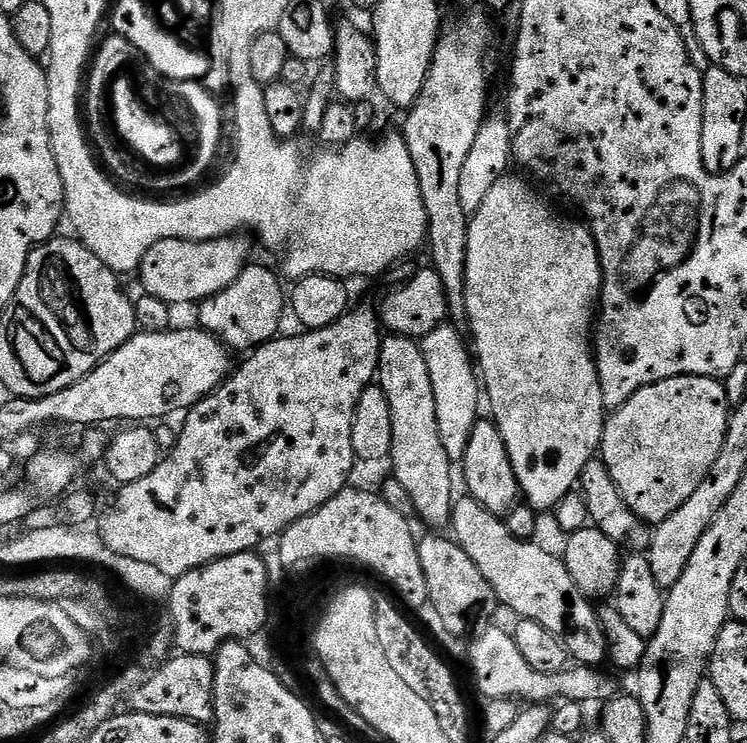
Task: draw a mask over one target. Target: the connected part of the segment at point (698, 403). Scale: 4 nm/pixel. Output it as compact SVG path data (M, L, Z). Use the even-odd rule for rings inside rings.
M675 376L657 384L638 390L623 404L615 409L604 421L604 433L598 453L603 460L610 478L614 478L614 486L618 486L618 494L649 526L661 524L710 474L714 462L724 445L728 433L730 405L727 391L719 379L711 376Z

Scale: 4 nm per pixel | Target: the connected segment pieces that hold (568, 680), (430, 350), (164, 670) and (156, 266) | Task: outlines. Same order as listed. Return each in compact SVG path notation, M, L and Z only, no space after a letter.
M488 628L472 644L468 656L472 659L472 672L476 675L476 688L488 700L500 697L515 698L529 705L543 705L547 702L573 700L585 706L591 705L591 700L603 702L621 695L620 684L605 669L600 666L576 664L564 668L558 674L542 674L534 670L522 658L518 646L514 642L511 631L500 628Z
M441 326L419 341L422 354L426 358L426 370L430 370L430 383L434 386L434 410L438 410L438 434L442 437L442 447L454 462L460 462L466 454L466 442L470 442L470 430L474 430L476 421L481 415L480 404L482 408L482 384L474 367L473 353L466 342L464 345L460 331L461 329L456 326Z
M173 655L159 670L150 674L150 678L142 682L142 686L133 688L130 697L131 711L211 725L214 720L215 669L215 663L207 656Z
M247 235L220 236L216 240L160 240L150 246L146 258L140 263L138 277L143 291L169 306L199 305L226 290L226 286L242 274L252 252L252 244L244 236Z

